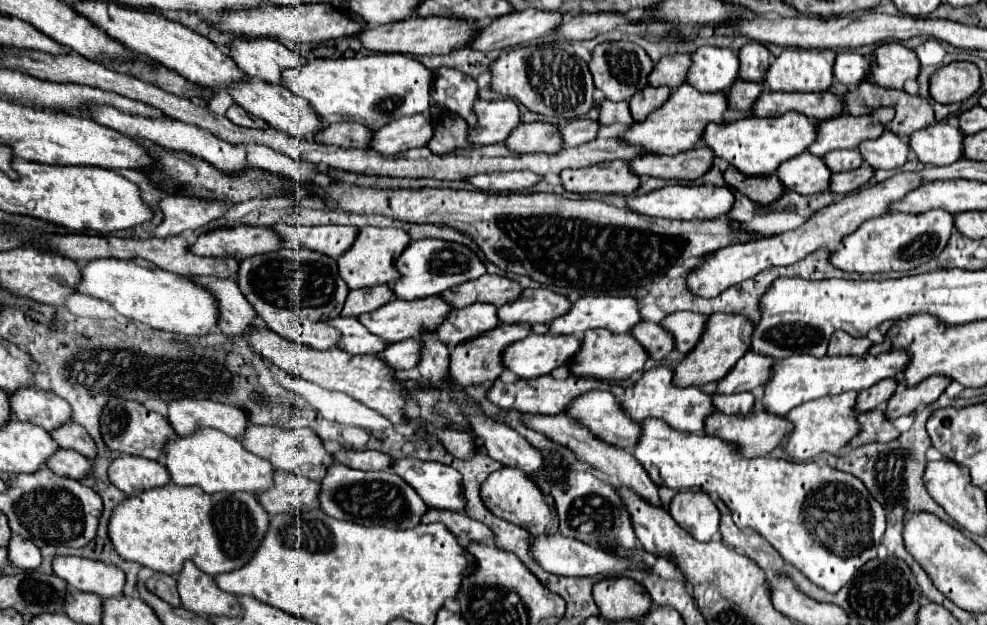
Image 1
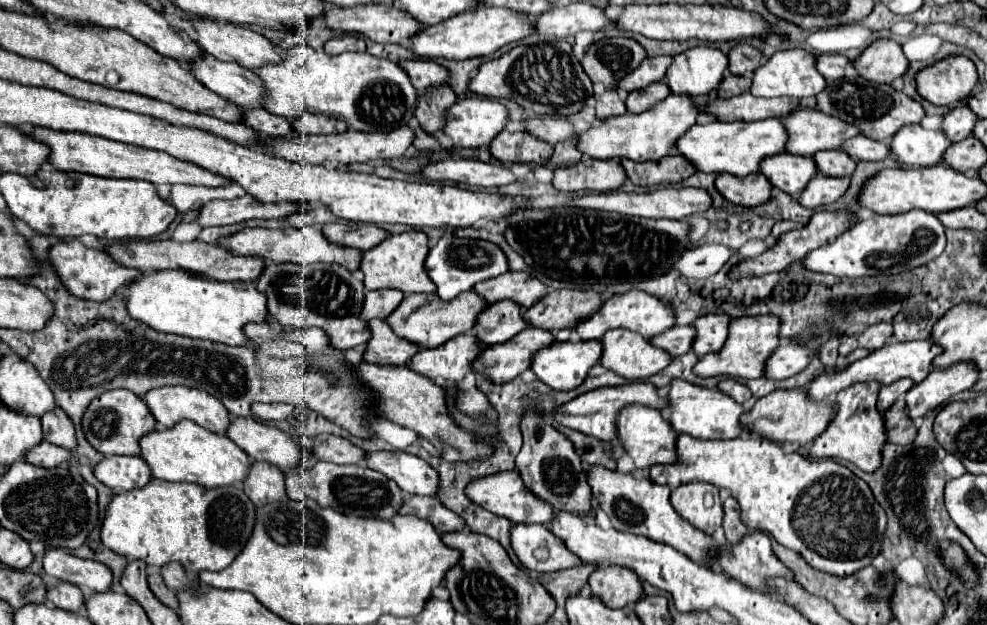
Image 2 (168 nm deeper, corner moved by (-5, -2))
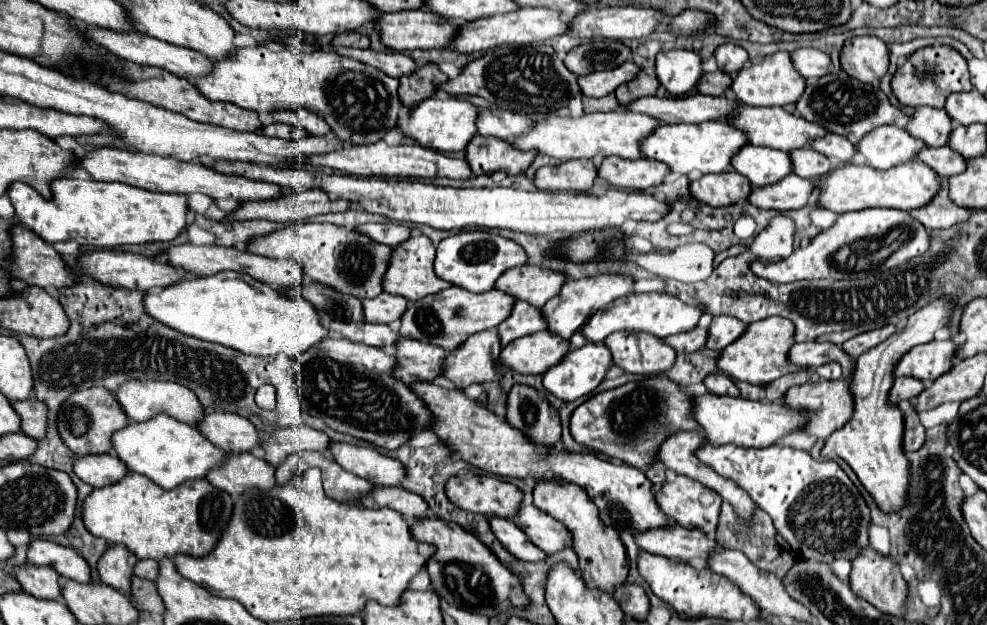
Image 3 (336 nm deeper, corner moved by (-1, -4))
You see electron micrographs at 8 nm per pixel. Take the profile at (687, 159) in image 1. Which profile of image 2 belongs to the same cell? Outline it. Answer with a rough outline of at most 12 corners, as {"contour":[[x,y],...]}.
{"contour":[[681,154],[619,158],[635,186],[677,184],[695,172]]}

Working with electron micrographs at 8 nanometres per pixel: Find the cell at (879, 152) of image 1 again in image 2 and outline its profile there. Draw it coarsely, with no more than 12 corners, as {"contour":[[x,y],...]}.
{"contour":[[853,136],[841,146],[853,160],[883,160],[887,144]]}

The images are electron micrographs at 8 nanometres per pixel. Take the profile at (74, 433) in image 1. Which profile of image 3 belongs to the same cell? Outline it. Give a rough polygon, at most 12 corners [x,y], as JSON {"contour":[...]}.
{"contour":[[35,398],[11,404],[23,432],[35,440],[47,434],[47,406]]}

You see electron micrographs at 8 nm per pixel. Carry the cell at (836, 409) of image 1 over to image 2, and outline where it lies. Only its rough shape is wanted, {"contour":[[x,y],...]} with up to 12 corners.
{"contour":[[879,382],[837,394],[837,416],[811,444],[813,458],[881,466],[887,442]]}

